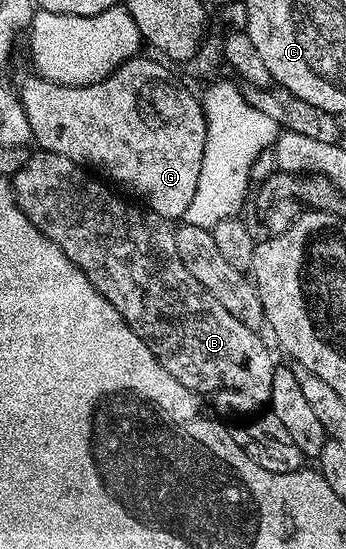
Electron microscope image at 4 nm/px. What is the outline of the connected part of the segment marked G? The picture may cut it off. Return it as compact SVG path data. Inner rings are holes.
M137 54L131 60L127 60L122 66L118 66L105 80L99 80L93 84L83 84L82 86L55 84L49 80L43 80L41 76L29 74L29 76L21 78L18 95L22 102L22 110L26 110L26 122L30 122L32 140L35 143L40 143L37 145L43 151L62 154L62 158L70 158L75 164L99 174L105 181L111 182L113 185L121 184L121 186L116 186L123 189L125 193L133 192L133 194L128 194L135 197L141 205L146 206L149 212L157 212L165 220L176 222L186 214L186 206L190 206L190 202L194 199L194 194L198 190L198 174L202 174L202 154L206 150L206 118L204 117L203 103L198 99L197 93L195 96L190 89L183 88L172 77L171 70L167 68L169 65L167 63L164 64L159 64L156 60L147 60L144 54Z

